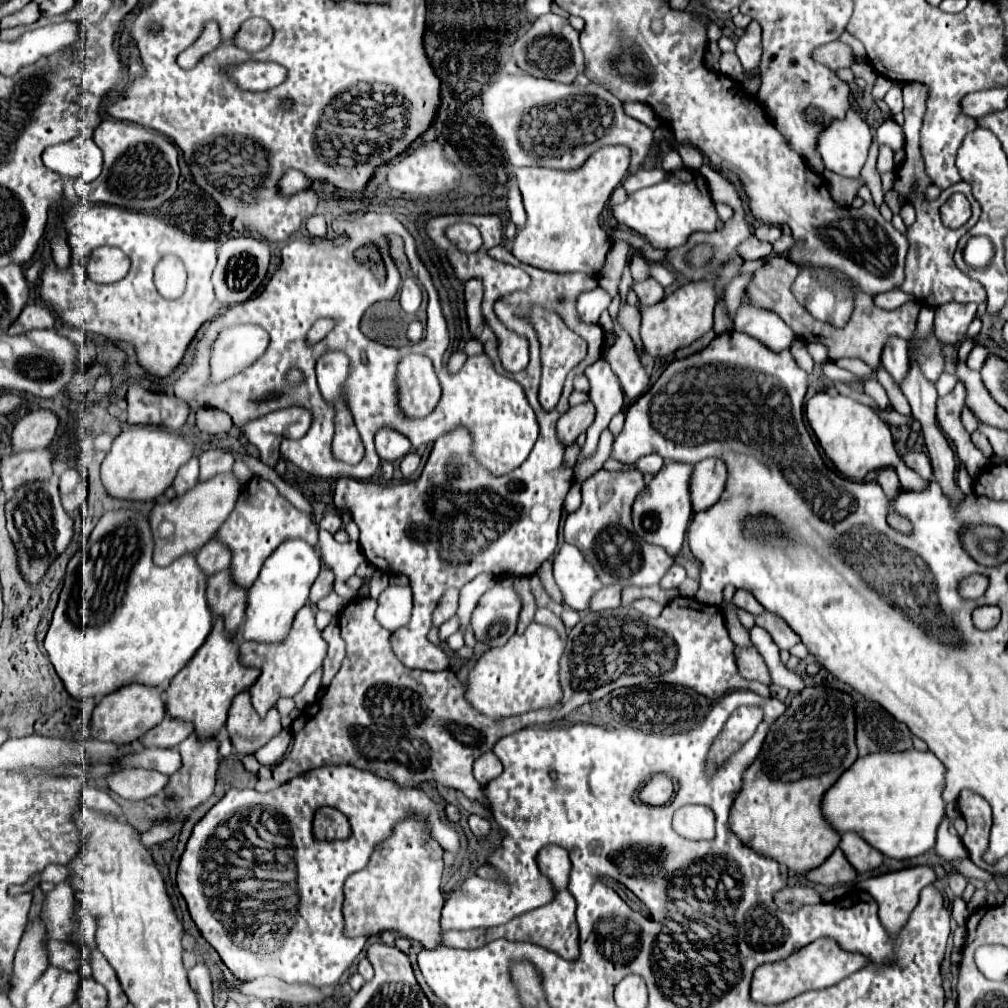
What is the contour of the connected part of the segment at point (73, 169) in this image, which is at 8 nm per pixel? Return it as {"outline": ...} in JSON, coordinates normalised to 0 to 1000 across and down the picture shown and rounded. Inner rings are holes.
{"outline":[[[73,136],[71,140],[48,146],[42,154],[48,168],[65,178],[77,178],[83,168],[83,180],[93,180],[101,172],[101,150],[87,136]]]}

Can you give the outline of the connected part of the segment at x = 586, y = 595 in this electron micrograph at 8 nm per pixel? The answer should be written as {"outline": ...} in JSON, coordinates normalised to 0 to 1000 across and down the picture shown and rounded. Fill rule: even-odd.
{"outline":[[[560,539],[552,549],[550,574],[560,588],[560,600],[571,606],[581,606],[585,602],[585,594],[597,584],[589,563],[581,559],[573,543],[563,539]]]}

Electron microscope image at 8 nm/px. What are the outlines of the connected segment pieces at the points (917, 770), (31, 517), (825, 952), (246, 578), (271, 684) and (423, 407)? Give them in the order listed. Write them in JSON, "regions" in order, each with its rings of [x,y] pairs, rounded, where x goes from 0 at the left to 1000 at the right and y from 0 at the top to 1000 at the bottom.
{"regions":[[[[879,745],[851,751],[819,785],[815,807],[833,826],[849,824],[865,840],[885,852],[905,852],[929,838],[929,824],[937,813],[937,759],[925,745]]],[[[50,473],[46,477],[30,477],[18,483],[14,493],[6,499],[6,517],[10,535],[16,543],[18,566],[28,580],[40,580],[48,568],[48,563],[73,535],[73,515],[63,507],[60,499],[58,475]]],[[[815,930],[815,932],[810,932],[808,936],[796,939],[794,943],[786,945],[780,953],[752,959],[752,961],[748,963],[744,989],[746,989],[748,995],[776,997],[776,995],[784,993],[786,989],[790,989],[792,985],[798,985],[798,983],[804,983],[804,981],[823,979],[823,977],[835,973],[837,969],[841,969],[843,965],[859,959],[861,955],[863,955],[863,953],[861,953],[859,949],[855,949],[853,945],[837,943],[827,932]]],[[[254,471],[240,485],[240,493],[236,495],[236,501],[222,517],[220,525],[216,525],[214,535],[218,535],[230,545],[232,576],[238,578],[240,582],[248,582],[254,576],[262,557],[270,551],[270,547],[278,539],[296,533],[308,537],[308,541],[313,543],[313,531],[315,531],[315,521],[312,519],[310,511],[294,505],[282,491],[276,489],[276,485],[268,477]]],[[[302,600],[294,608],[292,618],[288,622],[288,628],[280,638],[262,640],[262,638],[254,638],[254,636],[242,636],[238,640],[240,658],[246,662],[256,662],[260,666],[256,676],[248,682],[252,703],[262,711],[264,705],[270,703],[278,691],[292,691],[300,684],[304,674],[313,664],[319,662],[323,646],[325,646],[325,638],[319,634],[317,624],[313,622],[313,612],[312,612],[310,600]]],[[[403,352],[397,358],[395,386],[399,406],[407,414],[425,412],[438,392],[438,384],[429,364],[429,358],[421,352]]]]}

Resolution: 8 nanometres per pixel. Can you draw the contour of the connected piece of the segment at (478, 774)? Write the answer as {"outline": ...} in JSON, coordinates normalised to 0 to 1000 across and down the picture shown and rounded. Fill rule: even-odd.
{"outline":[[[482,747],[470,757],[470,771],[474,777],[484,777],[494,771],[494,767],[498,767],[498,757],[492,753],[490,747]]]}

